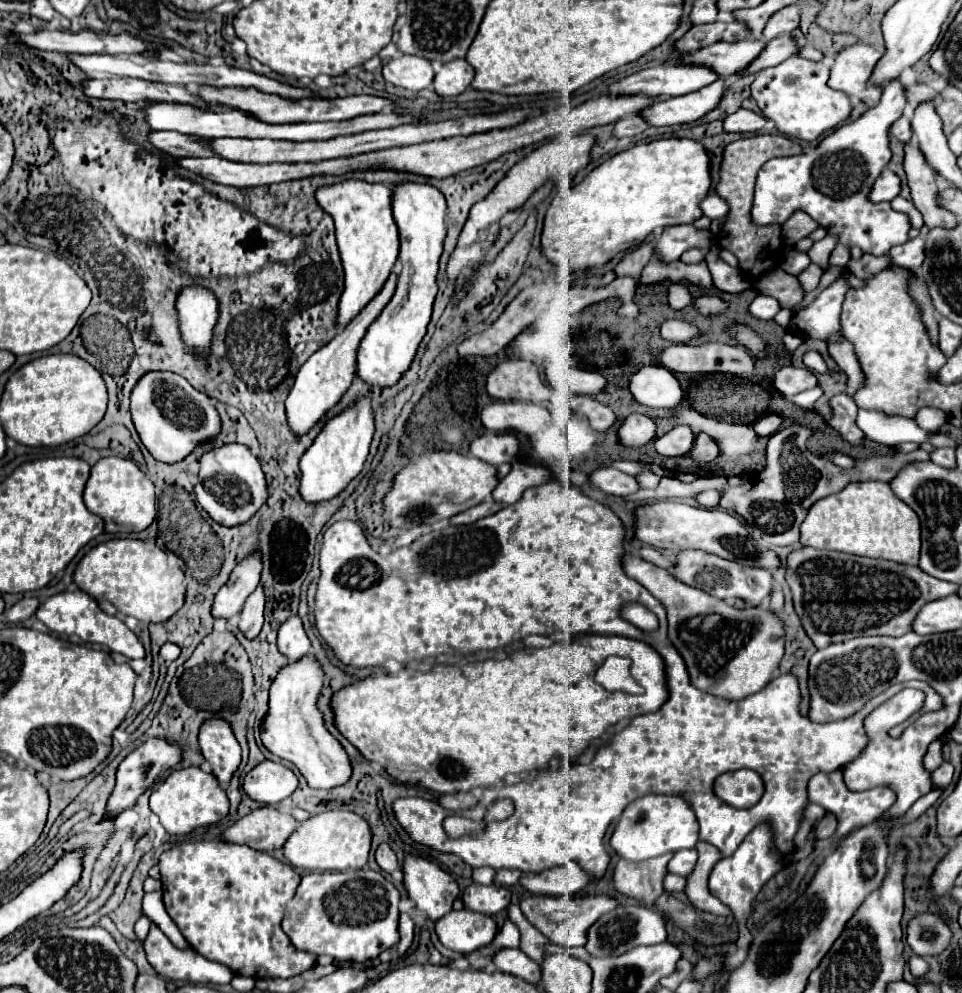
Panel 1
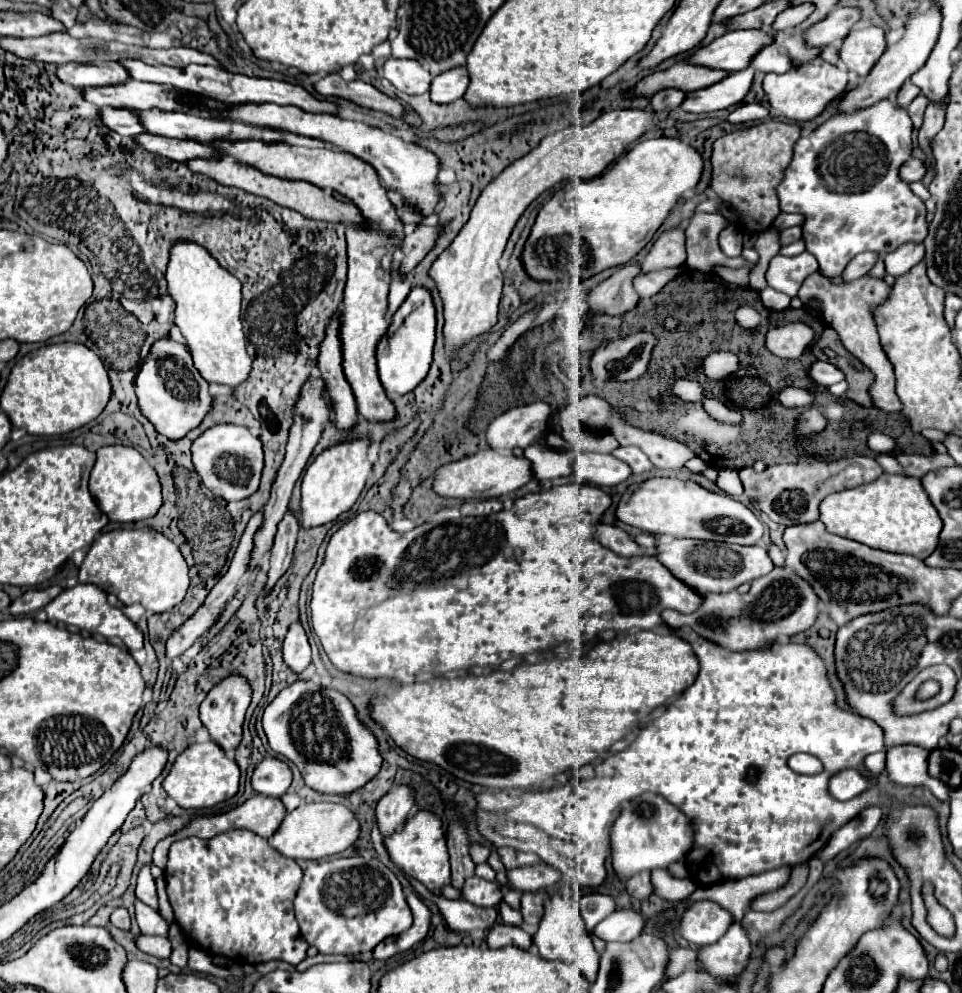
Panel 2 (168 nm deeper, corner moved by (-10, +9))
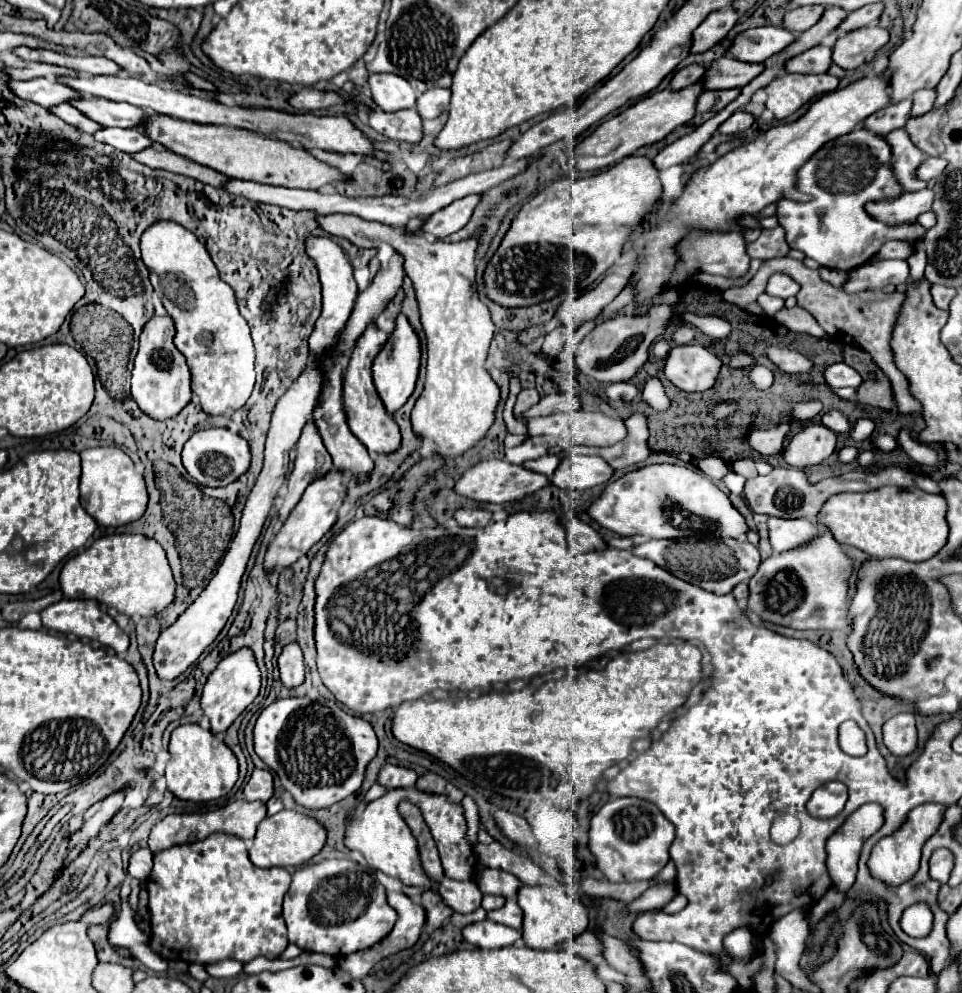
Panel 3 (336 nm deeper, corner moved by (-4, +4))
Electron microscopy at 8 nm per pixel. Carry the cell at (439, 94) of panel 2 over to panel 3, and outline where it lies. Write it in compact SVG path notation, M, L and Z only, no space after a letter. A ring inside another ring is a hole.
M430 89L418 97L418 113L422 119L434 119L450 105L450 89Z

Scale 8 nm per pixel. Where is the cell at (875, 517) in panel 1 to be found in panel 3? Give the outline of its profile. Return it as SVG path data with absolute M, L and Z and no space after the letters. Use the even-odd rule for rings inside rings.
M878 487L864 493L832 495L818 513L818 525L828 527L834 539L854 545L872 557L898 557L906 561L926 561L946 543L946 501L940 495L926 493L918 487Z

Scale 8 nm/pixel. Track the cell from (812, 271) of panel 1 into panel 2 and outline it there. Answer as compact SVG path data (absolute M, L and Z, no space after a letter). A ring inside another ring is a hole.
M882 100L866 110L838 114L796 142L794 158L778 186L780 210L804 216L802 238L806 250L816 256L824 276L840 276L846 264L860 252L882 250L888 254L908 242L920 244L928 236L926 206L898 172L912 156L912 130L908 112L892 100Z

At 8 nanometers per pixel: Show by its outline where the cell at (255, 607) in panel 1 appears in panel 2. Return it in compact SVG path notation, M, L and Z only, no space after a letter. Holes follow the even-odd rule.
M288 510L284 514L284 518L278 522L278 532L274 538L270 570L268 570L268 584L266 584L264 592L270 592L272 586L276 584L276 580L288 570L288 566L292 562L292 552L294 552L298 530L300 530L298 516L292 510Z

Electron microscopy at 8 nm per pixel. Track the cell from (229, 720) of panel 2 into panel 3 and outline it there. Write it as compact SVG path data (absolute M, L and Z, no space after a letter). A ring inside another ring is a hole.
M244 647L228 655L224 661L220 661L220 665L208 677L202 699L200 699L204 717L208 717L210 721L210 731L214 735L224 735L226 729L236 721L236 717L256 699L258 691L260 691L260 671L250 649Z

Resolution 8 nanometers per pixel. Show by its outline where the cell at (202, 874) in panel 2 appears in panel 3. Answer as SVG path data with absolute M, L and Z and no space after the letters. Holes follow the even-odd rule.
M210 835L204 841L174 845L154 855L154 869L148 877L148 909L152 913L152 949L164 959L180 959L186 963L218 963L236 959L248 963L258 955L280 959L288 947L286 923L282 917L282 899L290 887L290 873L284 867L260 869L248 857L248 847L234 835Z

